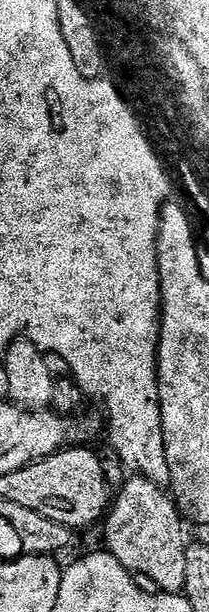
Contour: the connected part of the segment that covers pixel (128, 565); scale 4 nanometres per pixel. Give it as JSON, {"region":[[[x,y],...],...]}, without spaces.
{"region":[[[136,476],[137,478],[131,479],[121,490],[121,492],[118,494],[116,500],[114,497],[114,500],[112,501],[110,510],[108,511],[108,514],[106,515],[106,518],[103,522],[103,527],[105,526],[103,530],[103,540],[106,545],[104,547],[106,548],[106,551],[114,557],[115,560],[121,562],[123,568],[127,569],[127,571],[130,571],[132,573],[138,574],[138,575],[145,575],[149,578],[151,578],[160,588],[158,588],[160,591],[163,591],[167,594],[177,594],[180,593],[184,587],[186,582],[186,552],[185,549],[188,547],[189,542],[188,539],[185,540],[181,536],[181,528],[183,524],[185,525],[182,513],[178,509],[178,505],[175,503],[174,499],[164,490],[164,492],[159,488],[161,487],[156,481],[153,481],[145,476]]]}

